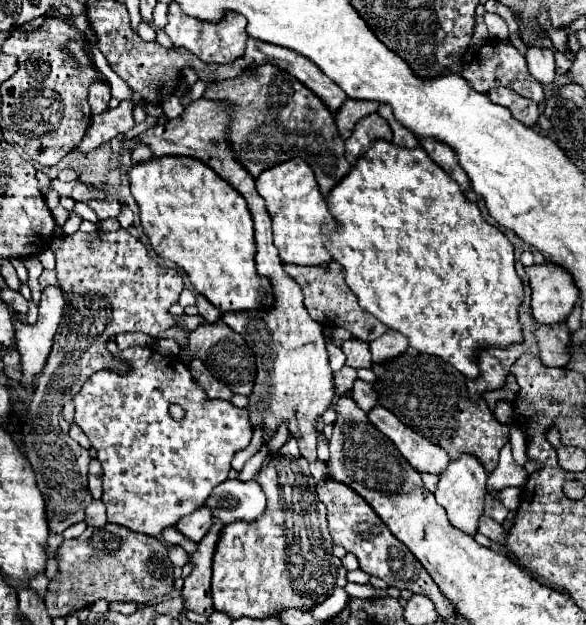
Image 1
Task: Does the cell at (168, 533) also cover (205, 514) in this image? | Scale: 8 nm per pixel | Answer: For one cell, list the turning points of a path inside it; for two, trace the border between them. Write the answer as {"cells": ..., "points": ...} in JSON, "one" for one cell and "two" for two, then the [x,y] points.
{"cells":"two","points":[[175,528],[181,534],[183,534],[185,538],[188,538],[189,540],[198,543]]}

